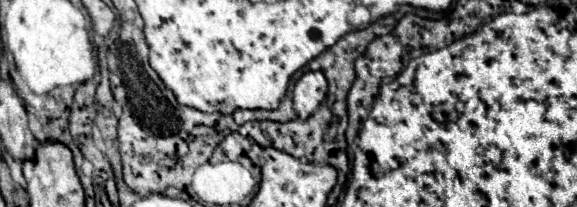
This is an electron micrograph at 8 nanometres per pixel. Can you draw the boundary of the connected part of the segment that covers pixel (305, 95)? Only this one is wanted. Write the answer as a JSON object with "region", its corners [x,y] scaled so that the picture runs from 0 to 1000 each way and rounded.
{"region":[[[530,348],[510,415],[510,531],[520,570],[534,570],[565,473],[568,396],[565,367],[551,348]]]}

